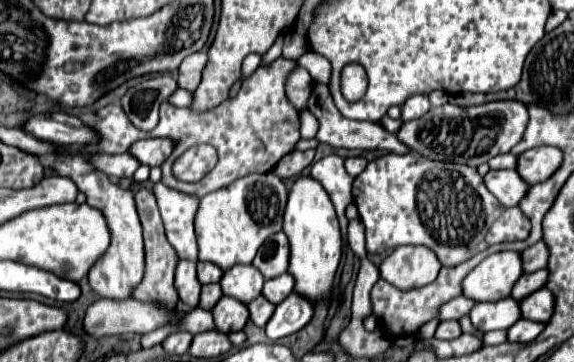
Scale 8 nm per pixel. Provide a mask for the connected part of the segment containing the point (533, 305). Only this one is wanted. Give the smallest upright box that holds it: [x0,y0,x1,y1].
[520,287,554,323]

